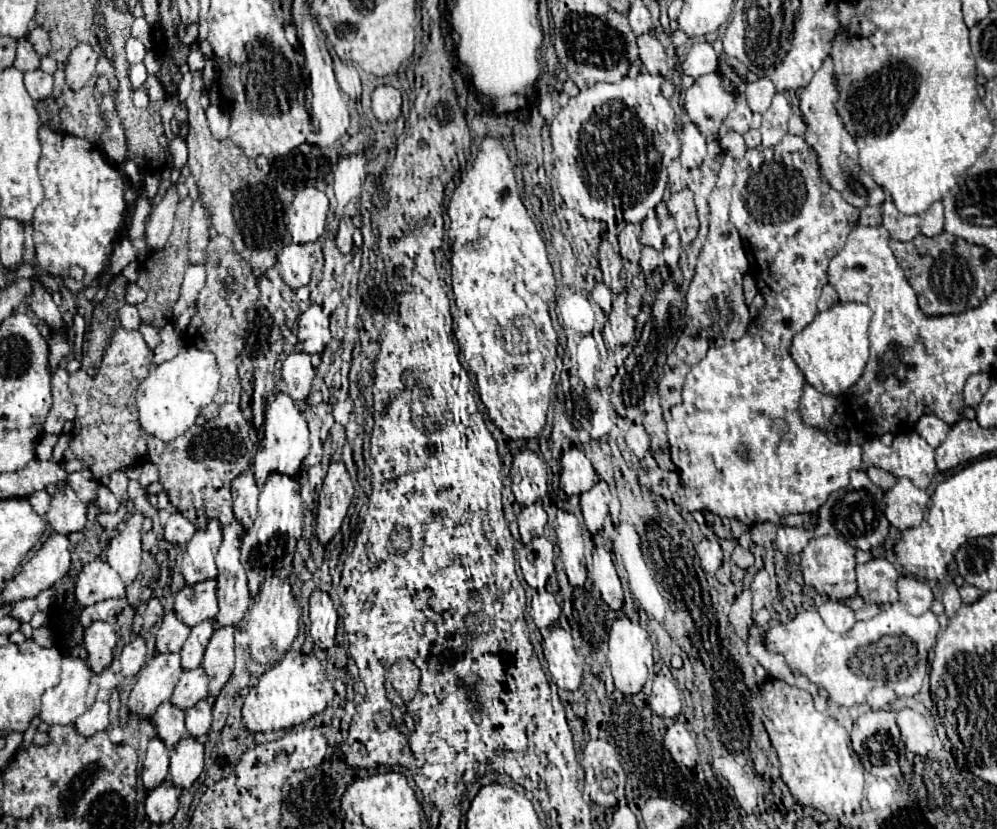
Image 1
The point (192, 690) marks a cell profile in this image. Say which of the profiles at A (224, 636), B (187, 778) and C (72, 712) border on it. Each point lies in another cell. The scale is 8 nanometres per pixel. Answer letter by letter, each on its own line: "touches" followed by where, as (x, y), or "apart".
A: touches (208, 677)
B: apart
C: apart

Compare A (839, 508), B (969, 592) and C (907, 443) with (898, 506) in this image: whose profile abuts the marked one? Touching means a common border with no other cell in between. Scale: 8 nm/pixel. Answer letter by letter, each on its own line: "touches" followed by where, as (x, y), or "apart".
A: touches (883, 509)
B: apart
C: touches (912, 482)

